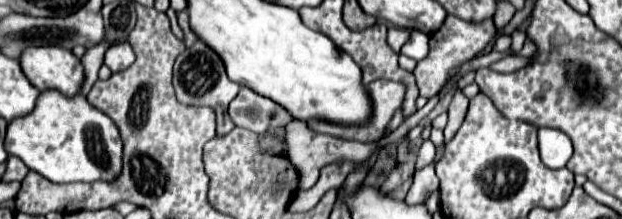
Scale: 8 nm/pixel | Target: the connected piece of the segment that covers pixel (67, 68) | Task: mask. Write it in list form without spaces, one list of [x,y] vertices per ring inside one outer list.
[[[58,46],[26,48],[20,56],[20,68],[38,90],[54,88],[66,96],[74,96],[84,82],[80,60],[70,50]]]

